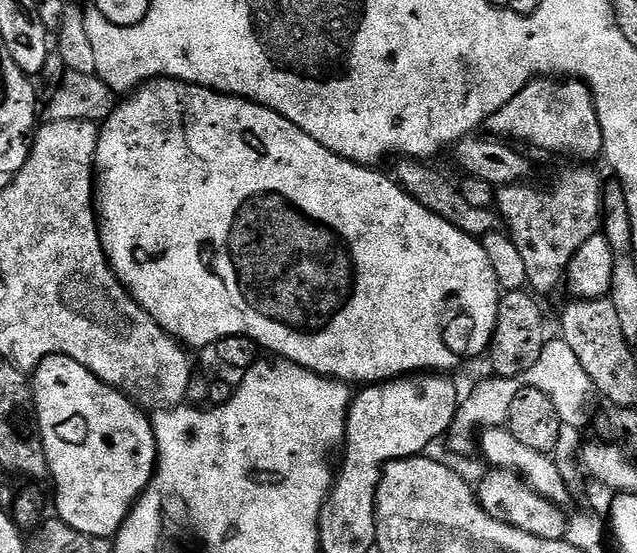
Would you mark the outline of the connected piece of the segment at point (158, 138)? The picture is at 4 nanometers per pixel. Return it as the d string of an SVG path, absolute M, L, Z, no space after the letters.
M160 77L150 83L144 83L134 93L128 94L111 112L109 118L102 120L99 127L99 141L95 154L95 209L99 220L99 236L103 242L103 251L107 255L107 261L111 264L115 276L121 280L125 290L141 305L141 309L145 309L145 313L149 313L157 320L163 331L166 331L172 339L178 339L188 348L207 346L210 348L223 339L242 335L243 338L250 339L256 347L272 356L287 359L291 363L301 365L307 371L314 371L316 375L342 381L348 385L356 385L355 383L374 385L385 383L389 379L410 377L416 373L451 373L454 367L461 366L466 359L475 359L478 355L486 356L488 354L491 338L497 325L501 288L497 281L497 273L493 273L489 253L484 249L482 242L474 236L461 233L459 229L449 225L441 217L437 217L437 213L433 213L425 205L418 203L412 195L408 195L395 182L390 174L382 175L379 169L372 169L370 166L360 163L351 163L348 159L342 159L340 155L334 155L332 151L325 149L317 141L313 141L313 137L309 137L309 133L297 129L297 125L293 125L293 121L281 117L277 112L263 107L260 103L252 103L249 99L238 99L236 95L220 95L218 91L210 91L208 87L197 87L174 78Z

